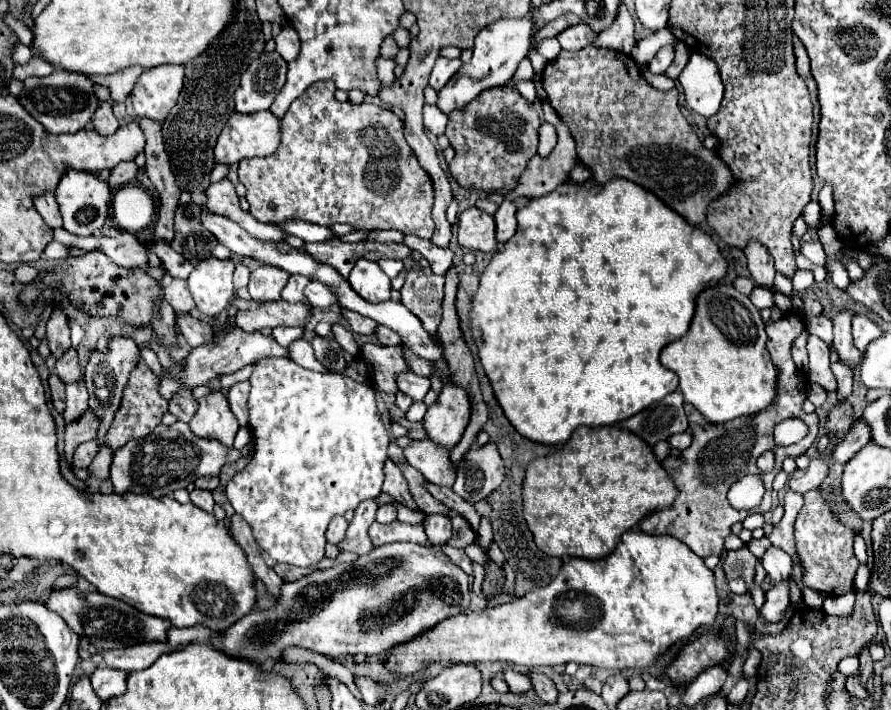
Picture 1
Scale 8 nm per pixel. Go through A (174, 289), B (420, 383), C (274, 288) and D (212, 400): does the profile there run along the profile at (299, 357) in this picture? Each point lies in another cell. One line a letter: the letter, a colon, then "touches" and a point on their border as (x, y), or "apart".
A: apart
B: apart
C: apart
D: apart

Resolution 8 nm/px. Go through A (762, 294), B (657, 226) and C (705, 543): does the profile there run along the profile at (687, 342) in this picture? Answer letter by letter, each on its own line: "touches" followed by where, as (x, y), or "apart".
A: touches (753, 302)
B: touches (682, 336)
C: touches (755, 412)

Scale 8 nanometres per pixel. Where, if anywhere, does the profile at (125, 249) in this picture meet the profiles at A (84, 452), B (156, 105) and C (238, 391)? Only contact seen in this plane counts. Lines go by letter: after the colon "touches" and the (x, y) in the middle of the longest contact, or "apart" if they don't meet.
A: apart
B: apart
C: apart

